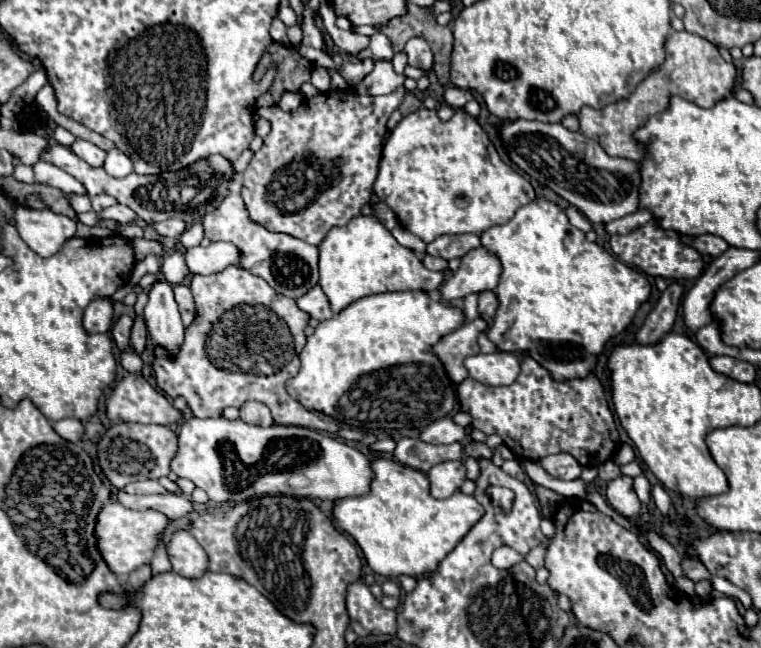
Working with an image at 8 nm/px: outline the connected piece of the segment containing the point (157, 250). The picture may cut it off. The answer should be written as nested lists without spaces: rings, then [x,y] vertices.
[[[132,239],[132,249],[134,249],[134,259],[142,261],[146,255],[162,255],[164,249],[158,241],[146,241],[146,239]]]

